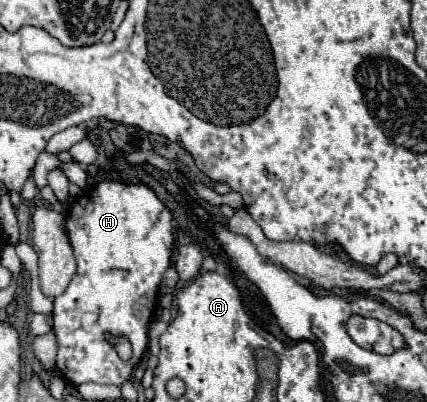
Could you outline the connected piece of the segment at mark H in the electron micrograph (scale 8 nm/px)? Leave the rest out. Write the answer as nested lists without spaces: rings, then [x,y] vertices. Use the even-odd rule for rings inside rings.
[[[104,180],[96,188],[80,196],[66,216],[66,230],[70,244],[74,248],[78,270],[66,288],[66,292],[54,298],[54,336],[58,340],[56,368],[64,370],[64,378],[72,384],[98,382],[122,386],[132,378],[136,364],[140,362],[148,344],[148,324],[156,306],[158,286],[164,272],[172,266],[172,214],[158,200],[154,190],[144,182],[126,184],[120,180]],[[106,332],[114,336],[124,336],[132,344],[132,358],[122,362],[114,350],[114,344],[104,338]]]

